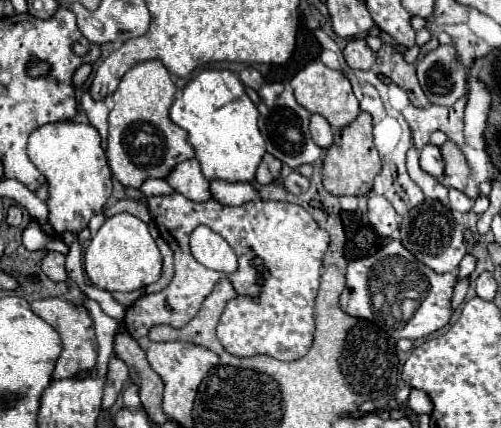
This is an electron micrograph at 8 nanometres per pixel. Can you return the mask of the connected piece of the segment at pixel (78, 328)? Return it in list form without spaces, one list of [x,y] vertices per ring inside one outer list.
[[[41,298],[31,302],[31,310],[43,318],[47,324],[51,324],[63,342],[63,352],[55,364],[55,372],[53,372],[53,380],[61,380],[61,378],[73,378],[75,374],[83,372],[83,370],[91,370],[95,368],[97,362],[97,346],[95,346],[95,330],[93,320],[89,316],[89,312],[83,306],[73,306],[67,304],[65,300],[59,298]]]

